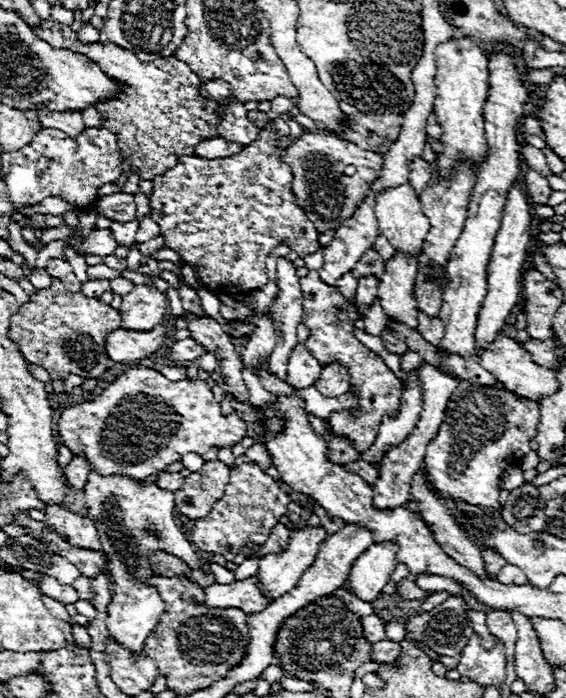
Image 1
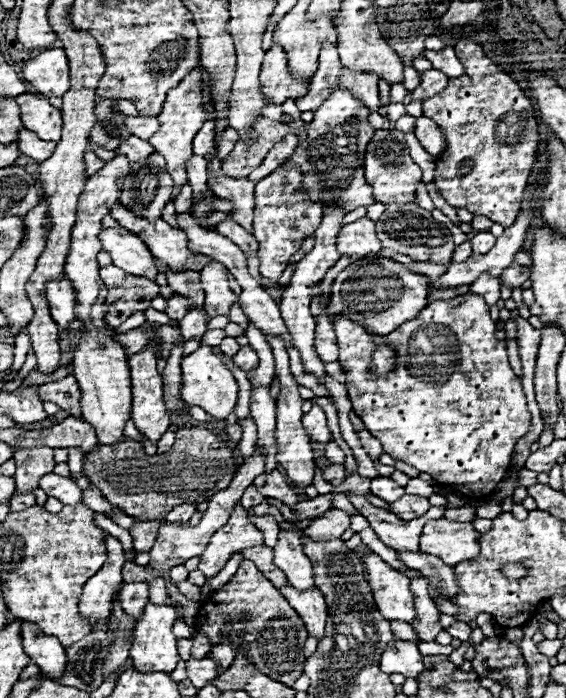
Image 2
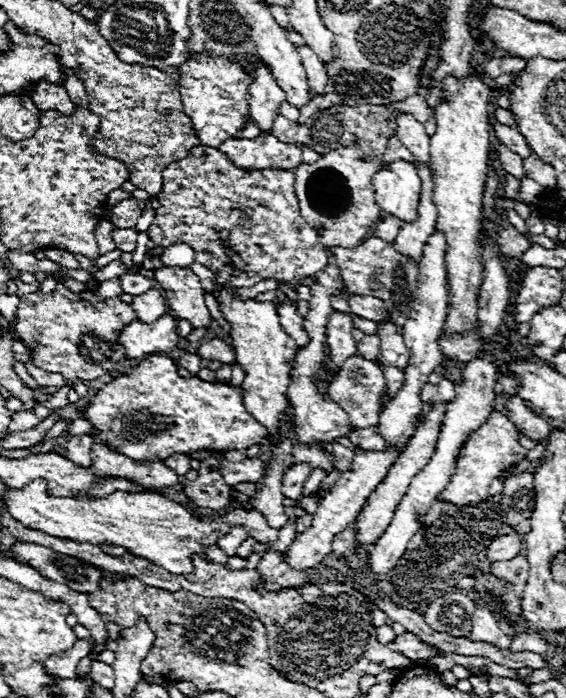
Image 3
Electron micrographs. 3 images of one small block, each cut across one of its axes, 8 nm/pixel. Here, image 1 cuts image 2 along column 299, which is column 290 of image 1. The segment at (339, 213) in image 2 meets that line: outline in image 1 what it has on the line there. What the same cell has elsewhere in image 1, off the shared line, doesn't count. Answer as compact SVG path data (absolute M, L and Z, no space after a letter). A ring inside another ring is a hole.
M286 258L278 260L276 268L276 284L278 292L274 302L268 308L268 316L274 320L276 346L270 354L270 368L276 378L286 378L288 354L296 346L296 326L302 320L302 290L300 280L292 262Z

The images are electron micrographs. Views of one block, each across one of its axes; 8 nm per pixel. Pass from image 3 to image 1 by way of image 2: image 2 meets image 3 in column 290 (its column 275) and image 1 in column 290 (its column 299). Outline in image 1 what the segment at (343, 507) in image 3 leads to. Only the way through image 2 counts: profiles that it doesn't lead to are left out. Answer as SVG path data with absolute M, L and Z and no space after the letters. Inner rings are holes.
M300 528L292 530L288 546L274 554L264 556L258 566L258 576L262 588L272 600L280 598L284 592L298 584L298 578L314 562L320 544L324 542L324 528Z

